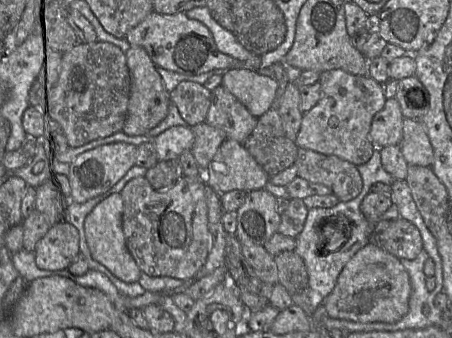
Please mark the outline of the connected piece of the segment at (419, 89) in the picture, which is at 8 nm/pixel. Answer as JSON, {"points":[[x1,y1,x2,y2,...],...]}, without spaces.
{"points":[[415,75,397,81,395,98,404,118,421,121,429,110,428,91]]}

